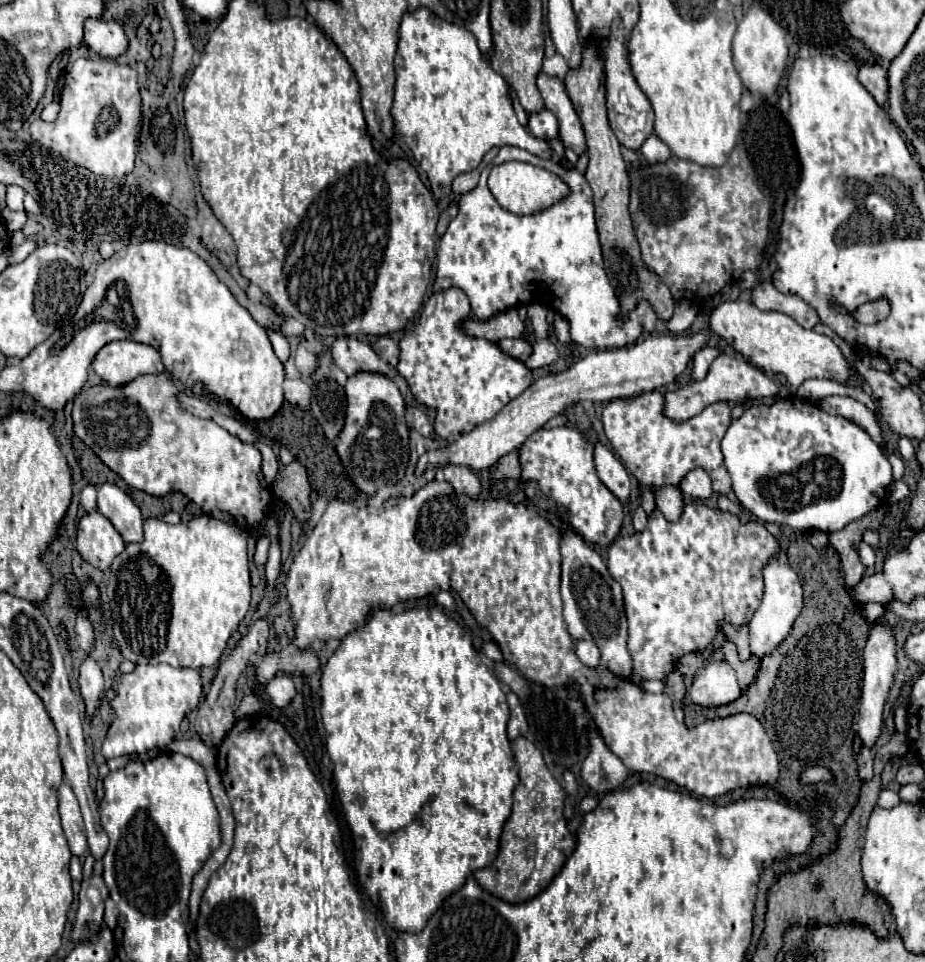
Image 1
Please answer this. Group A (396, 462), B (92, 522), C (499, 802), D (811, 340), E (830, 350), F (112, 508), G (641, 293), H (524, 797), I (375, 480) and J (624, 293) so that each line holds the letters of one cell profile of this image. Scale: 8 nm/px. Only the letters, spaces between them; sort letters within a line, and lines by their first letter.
A I
B
C
D E
F
G J
H

